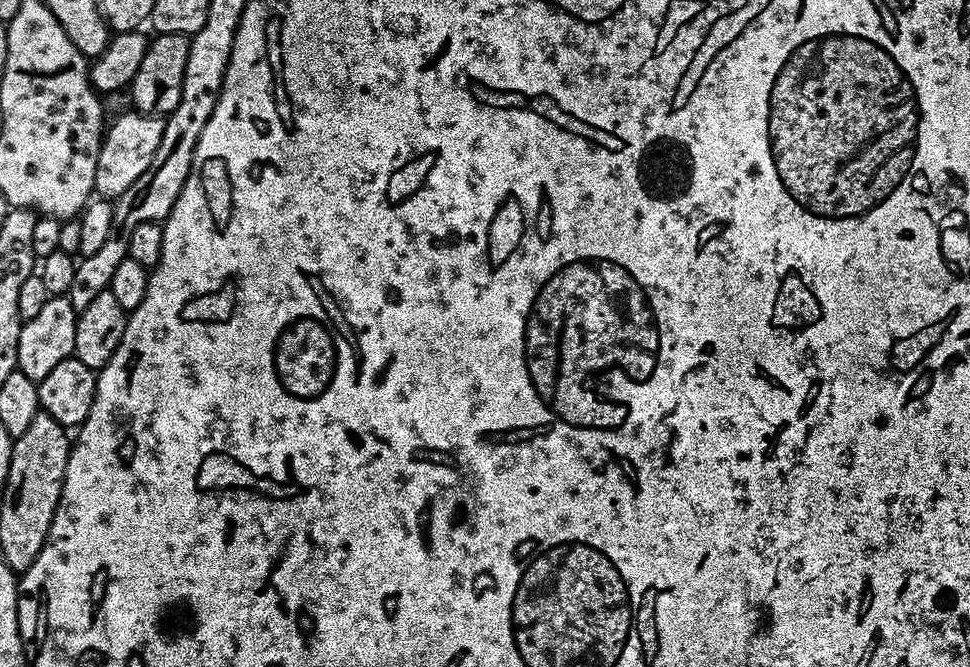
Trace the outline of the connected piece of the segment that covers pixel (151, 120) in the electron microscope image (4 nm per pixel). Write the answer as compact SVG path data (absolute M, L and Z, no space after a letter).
M127 110L116 121L107 125L104 141L100 143L98 154L98 170L94 174L96 183L95 195L100 198L121 196L130 185L150 166L150 158L158 150L158 142L162 142L164 120L159 116L147 116L135 110Z

